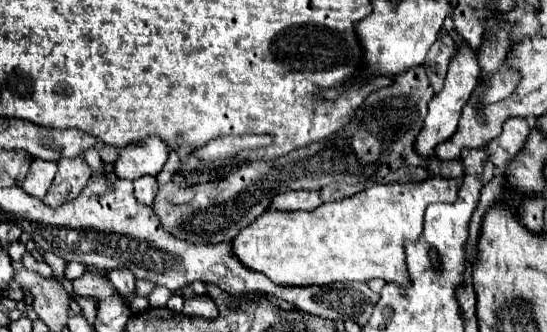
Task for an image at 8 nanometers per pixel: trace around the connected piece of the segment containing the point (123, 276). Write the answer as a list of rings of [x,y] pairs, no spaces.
[[[112,269],[108,273],[108,279],[112,281],[112,285],[126,297],[132,297],[132,291],[134,291],[134,277],[132,273],[128,273],[128,269]]]

